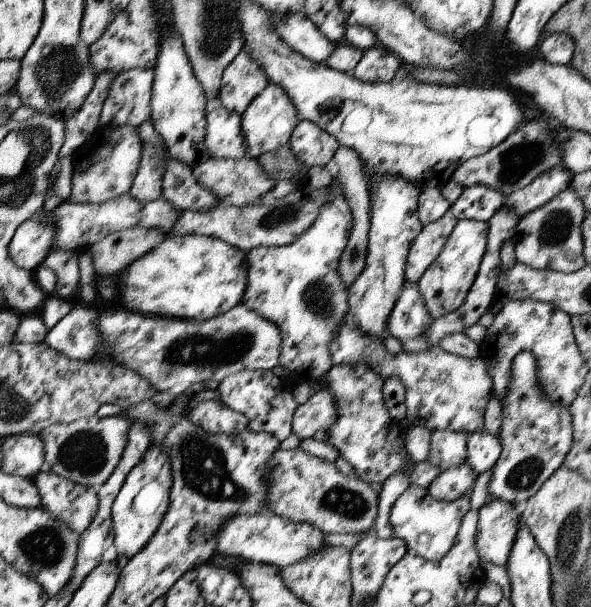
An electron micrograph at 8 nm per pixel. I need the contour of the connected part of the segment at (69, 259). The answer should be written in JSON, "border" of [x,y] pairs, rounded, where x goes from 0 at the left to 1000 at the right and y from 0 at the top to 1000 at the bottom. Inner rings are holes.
{"border":[[[93,410],[71,437],[88,442],[95,450],[95,488],[105,493],[125,486],[135,476],[135,448],[132,443],[134,417],[118,412]]]}

